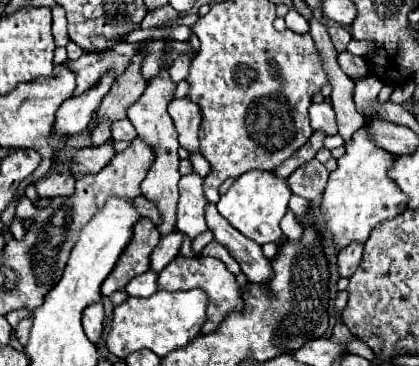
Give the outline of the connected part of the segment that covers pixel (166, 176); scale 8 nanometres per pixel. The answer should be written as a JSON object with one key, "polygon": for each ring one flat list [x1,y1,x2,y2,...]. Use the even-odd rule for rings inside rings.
{"polygon":[[164,68,160,76,152,78,144,90,144,94,138,98,138,102,134,106,128,108,128,118,134,124,134,128,138,130,138,138,142,142,148,142,148,146,154,152,154,162,148,170,148,176,142,180,140,188,142,188,142,196,148,198,150,202,156,204,162,222,158,224,158,232,162,236,170,234,176,230,176,204,178,204,178,180,180,180,180,172,178,172,178,134,176,128,172,124,170,114,166,112,168,102,172,100,172,92,174,92,174,84,168,76,168,70]]}

